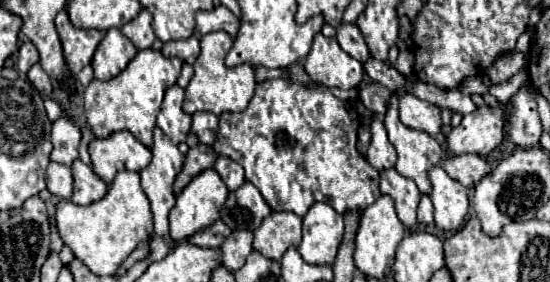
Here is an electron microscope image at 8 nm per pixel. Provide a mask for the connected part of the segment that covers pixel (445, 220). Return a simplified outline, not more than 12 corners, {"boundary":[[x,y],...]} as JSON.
{"boundary":[[441,165],[429,169],[435,223],[457,231],[467,217],[467,189]]}

